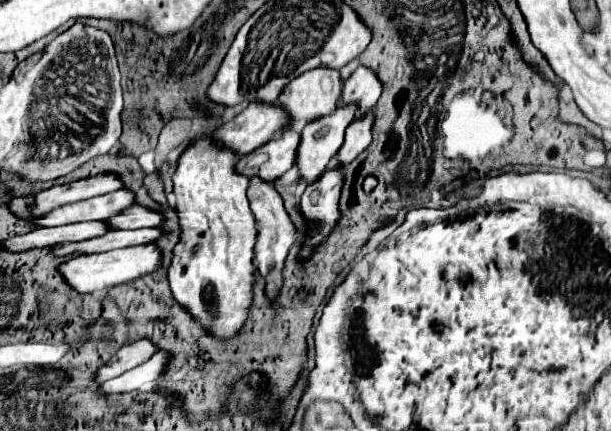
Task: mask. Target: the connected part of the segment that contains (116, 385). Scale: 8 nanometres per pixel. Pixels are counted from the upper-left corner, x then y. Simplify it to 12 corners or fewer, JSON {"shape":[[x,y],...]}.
{"shape":[[158,351],[146,363],[102,383],[106,393],[150,387],[162,377],[170,353]]}

